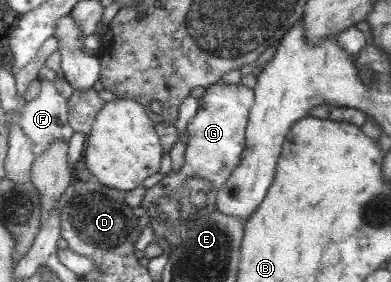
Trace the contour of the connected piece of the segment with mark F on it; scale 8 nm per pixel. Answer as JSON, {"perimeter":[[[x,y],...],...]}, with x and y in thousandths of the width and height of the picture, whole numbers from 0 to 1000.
{"perimeter":[[[100,273],[100,330],[54,383],[49,454],[79,500],[79,546],[100,560],[133,504],[174,504],[187,479],[171,443],[171,365],[130,284]]]}

